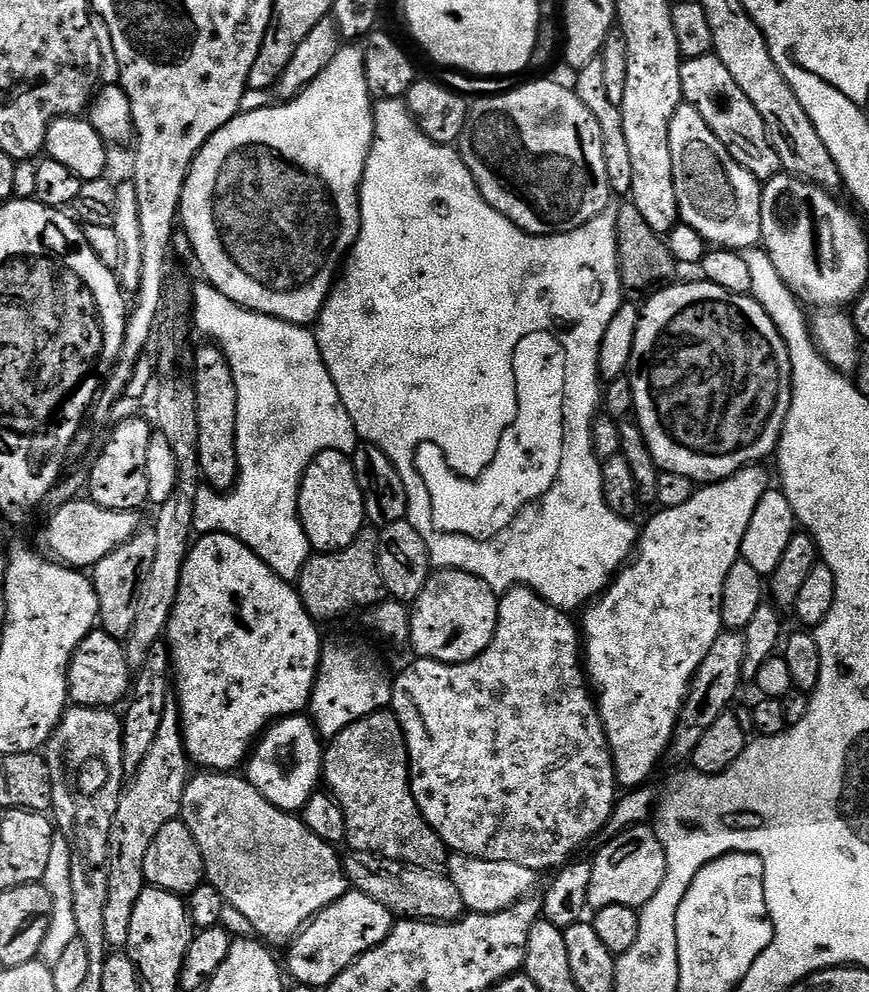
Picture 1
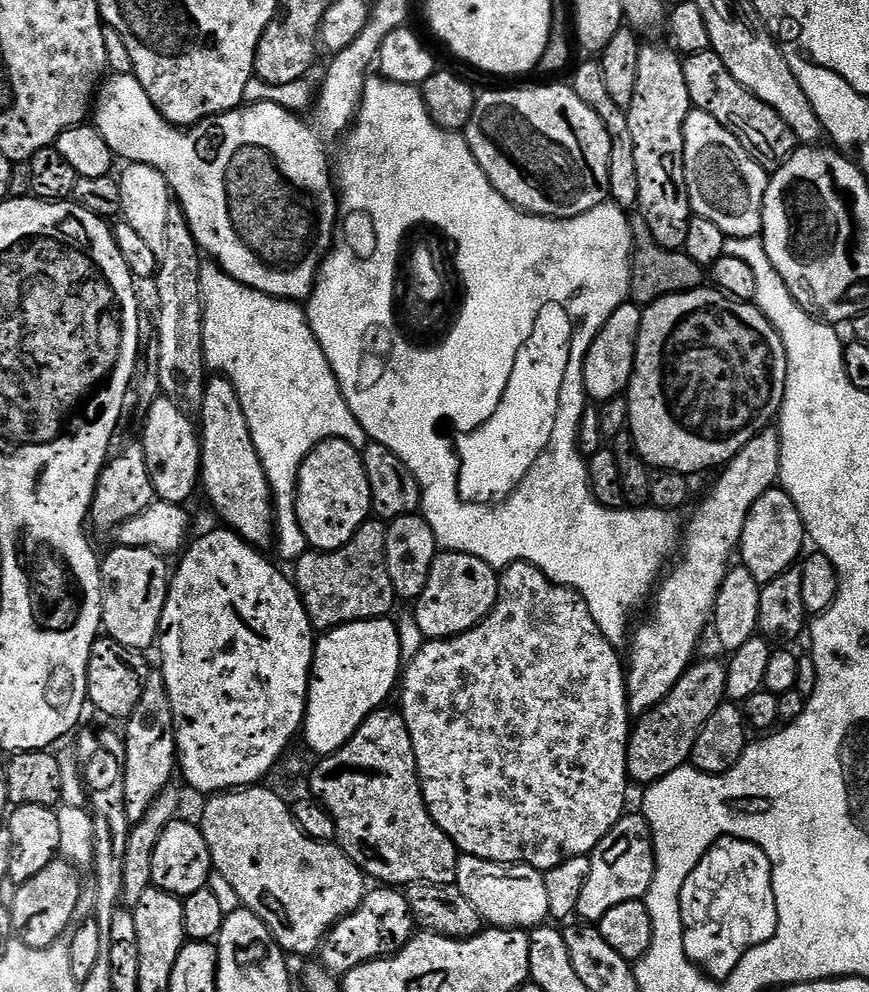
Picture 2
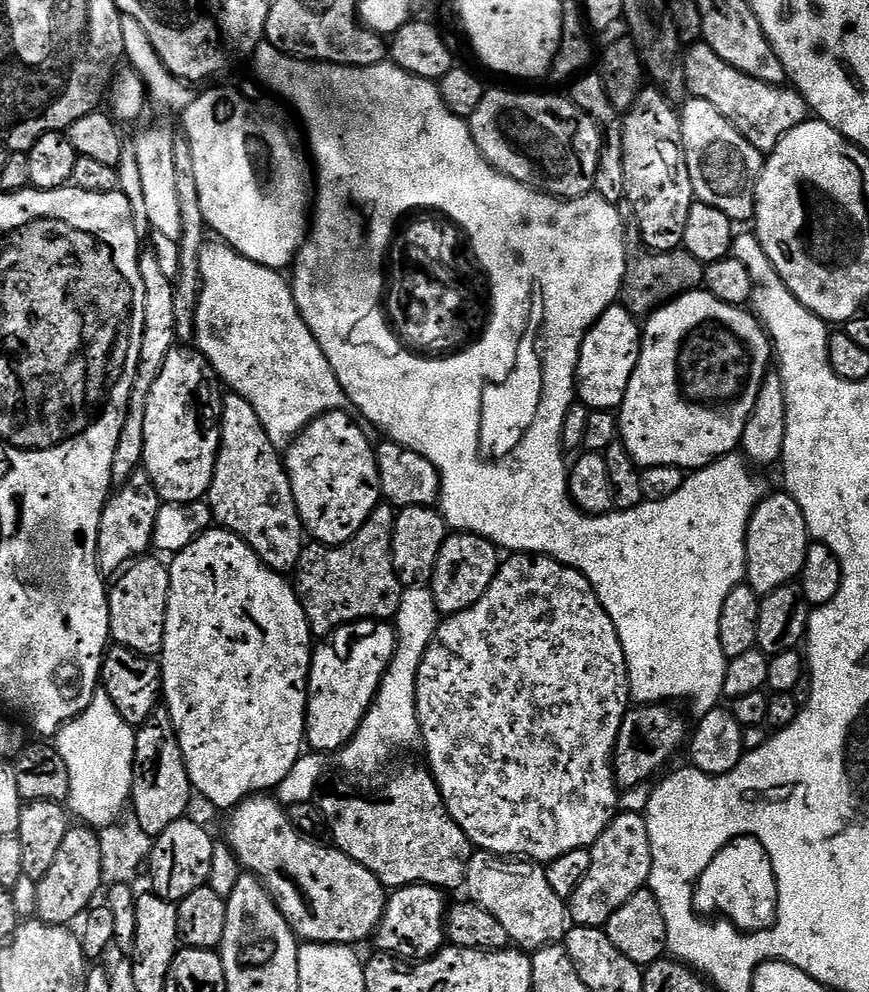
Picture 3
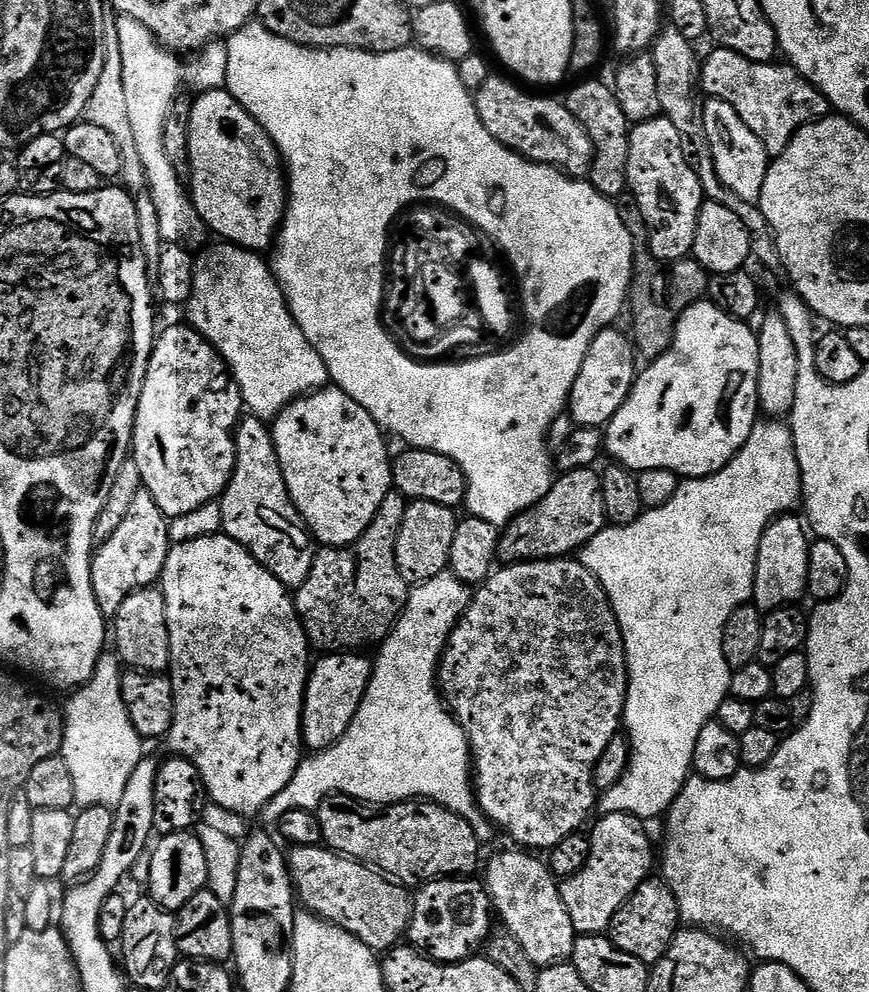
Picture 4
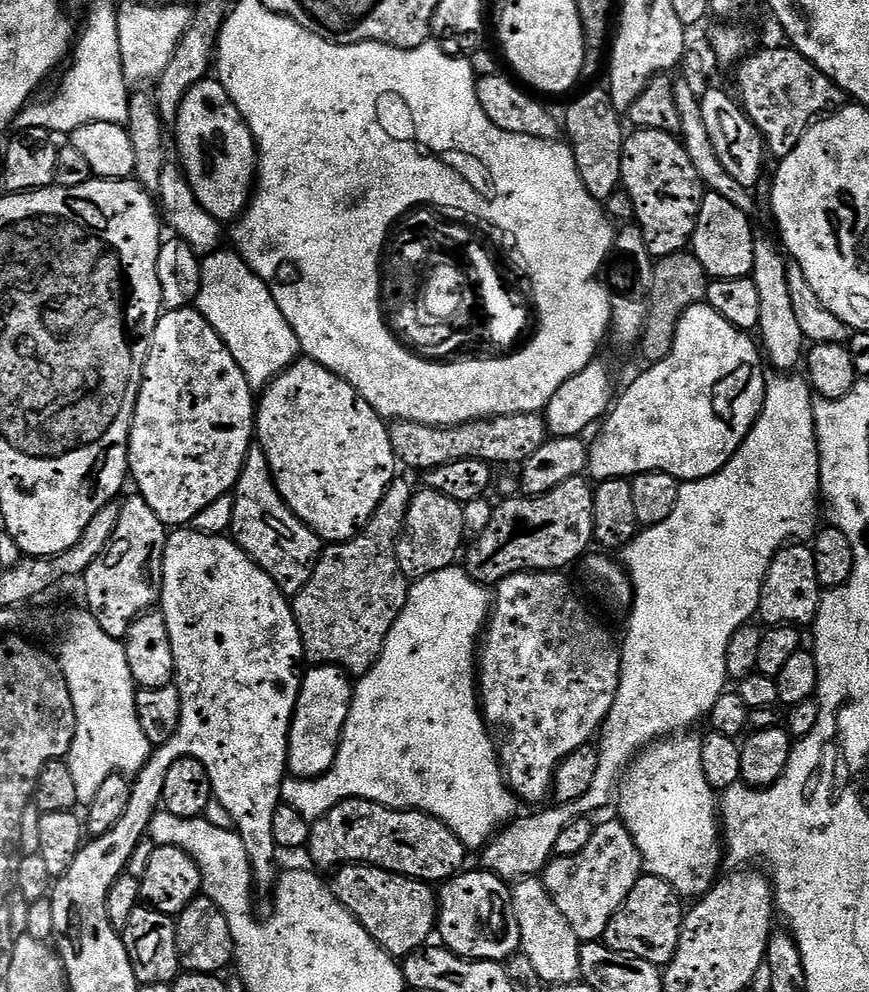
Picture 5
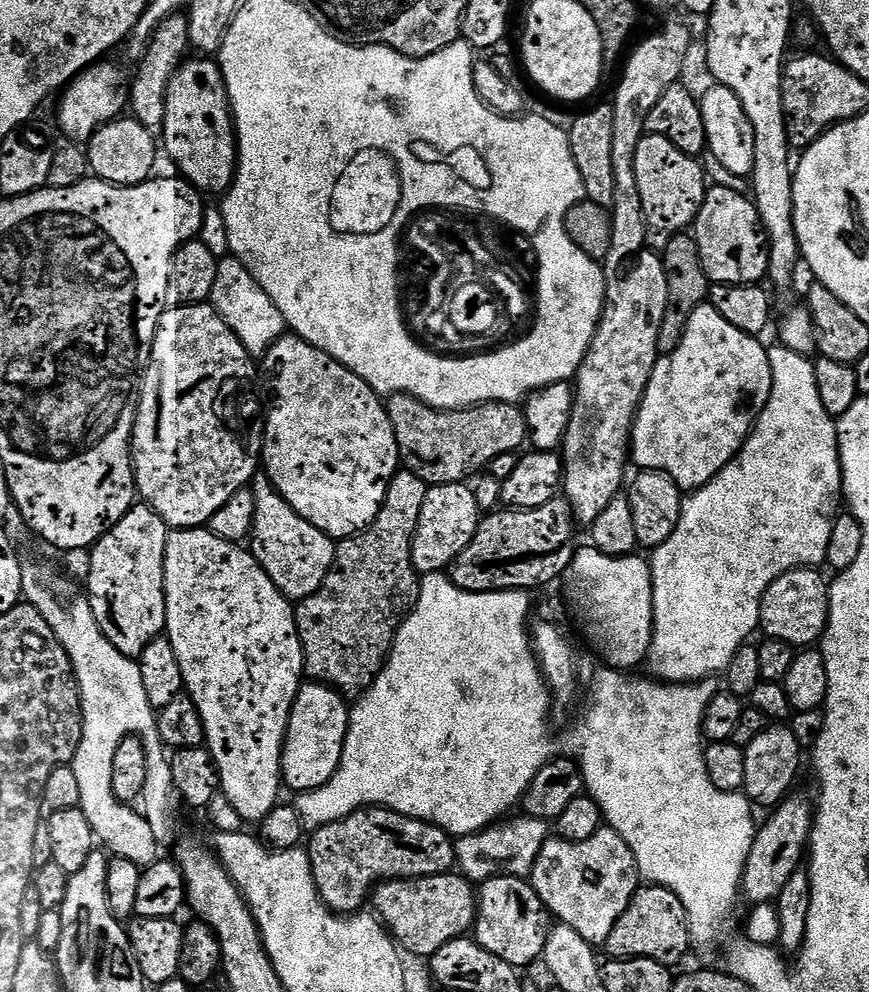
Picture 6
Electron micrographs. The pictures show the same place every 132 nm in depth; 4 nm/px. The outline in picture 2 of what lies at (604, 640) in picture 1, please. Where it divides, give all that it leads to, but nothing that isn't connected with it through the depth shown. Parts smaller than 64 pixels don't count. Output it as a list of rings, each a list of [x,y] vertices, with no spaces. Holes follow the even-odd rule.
[[[772,426],[763,428],[746,442],[746,446],[742,446],[742,450],[738,450],[733,460],[723,465],[720,481],[713,486],[712,493],[705,498],[704,504],[693,510],[688,525],[683,525],[680,561],[676,565],[673,563],[659,581],[650,604],[652,617],[630,636],[628,656],[626,652],[629,713],[643,714],[662,702],[693,663],[692,655],[700,644],[704,627],[709,627],[718,590],[730,567],[728,555],[737,551],[754,502],[777,487],[781,462],[779,431]]]

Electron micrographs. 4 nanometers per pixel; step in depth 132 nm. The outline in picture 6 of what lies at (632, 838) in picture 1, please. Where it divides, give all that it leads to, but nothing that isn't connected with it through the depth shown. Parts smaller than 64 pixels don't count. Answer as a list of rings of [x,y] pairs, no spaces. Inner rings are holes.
[[[607,826],[586,842],[550,838],[532,867],[530,883],[544,907],[561,925],[582,934],[593,946],[607,945],[610,932],[622,918],[638,889],[636,859],[626,842]]]

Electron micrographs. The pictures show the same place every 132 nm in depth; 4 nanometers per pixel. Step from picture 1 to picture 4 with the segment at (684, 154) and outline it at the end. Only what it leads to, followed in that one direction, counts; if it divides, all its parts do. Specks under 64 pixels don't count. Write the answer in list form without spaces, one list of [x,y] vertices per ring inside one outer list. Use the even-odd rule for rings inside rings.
[[[709,99],[703,105],[706,138],[710,142],[710,150],[714,158],[714,170],[718,170],[718,178],[726,190],[738,194],[738,198],[759,201],[760,191],[766,182],[770,157],[762,142],[752,133],[750,126],[738,118],[734,106],[721,100]]]

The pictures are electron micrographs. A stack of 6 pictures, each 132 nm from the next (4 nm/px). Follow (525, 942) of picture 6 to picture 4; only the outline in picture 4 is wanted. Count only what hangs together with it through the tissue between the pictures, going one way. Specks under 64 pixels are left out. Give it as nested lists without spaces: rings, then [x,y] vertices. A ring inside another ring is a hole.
[[[472,878],[430,880],[415,889],[406,940],[417,952],[439,964],[457,964],[475,957],[493,931],[494,909],[487,887],[479,879],[468,879]]]

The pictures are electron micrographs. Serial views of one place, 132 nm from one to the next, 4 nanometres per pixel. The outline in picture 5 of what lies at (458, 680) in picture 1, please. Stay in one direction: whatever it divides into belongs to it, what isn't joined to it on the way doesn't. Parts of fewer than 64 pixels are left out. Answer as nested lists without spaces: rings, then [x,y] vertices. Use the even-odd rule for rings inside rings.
[[[563,571],[554,572],[519,572],[502,583],[495,585],[494,603],[490,608],[488,623],[482,633],[482,643],[478,648],[478,699],[484,713],[484,719],[498,733],[498,755],[504,770],[504,778],[509,788],[516,793],[521,801],[528,806],[540,806],[549,799],[552,790],[552,778],[556,775],[556,767],[574,754],[579,748],[585,747],[588,740],[597,735],[604,726],[604,719],[610,714],[614,706],[614,698],[618,694],[620,685],[620,648],[612,641],[612,636],[600,625],[600,620],[580,601],[578,593],[572,589],[572,584],[567,580]]]

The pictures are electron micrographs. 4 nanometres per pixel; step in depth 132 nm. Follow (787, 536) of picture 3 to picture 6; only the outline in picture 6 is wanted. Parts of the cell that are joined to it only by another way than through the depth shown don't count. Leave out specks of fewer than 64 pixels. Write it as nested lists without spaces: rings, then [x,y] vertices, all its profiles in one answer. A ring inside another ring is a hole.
[[[792,568],[784,572],[766,590],[760,607],[760,628],[763,635],[770,640],[781,640],[791,644],[797,650],[821,643],[823,634],[828,628],[828,589],[829,581],[824,581],[823,571],[814,568]]]

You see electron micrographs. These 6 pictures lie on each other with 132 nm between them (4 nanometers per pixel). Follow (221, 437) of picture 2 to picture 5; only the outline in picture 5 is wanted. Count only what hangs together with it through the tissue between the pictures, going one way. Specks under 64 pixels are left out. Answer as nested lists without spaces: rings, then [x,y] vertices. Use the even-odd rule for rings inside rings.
[[[258,446],[248,449],[248,456],[240,471],[234,491],[234,518],[230,529],[231,539],[262,569],[285,596],[296,596],[310,582],[316,563],[320,560],[322,541],[311,528],[297,518],[280,497],[279,490],[266,462],[266,454]]]

